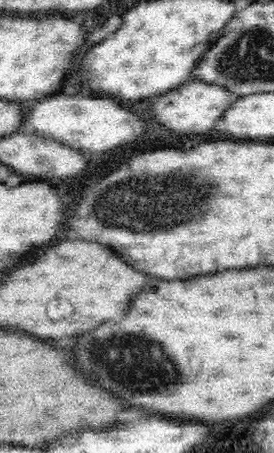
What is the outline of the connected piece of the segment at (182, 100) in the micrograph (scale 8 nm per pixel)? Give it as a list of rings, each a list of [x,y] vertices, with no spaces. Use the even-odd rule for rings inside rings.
[[[193,79],[170,92],[163,93],[163,97],[155,105],[147,105],[144,111],[151,112],[151,119],[157,121],[159,125],[175,132],[205,133],[205,131],[215,130],[225,112],[235,105],[239,97],[239,94],[231,92],[227,86]]]

